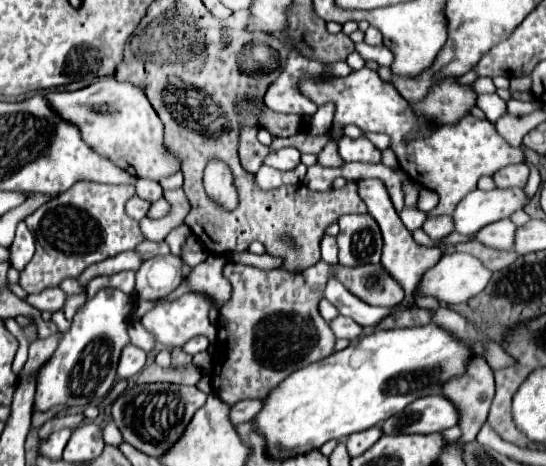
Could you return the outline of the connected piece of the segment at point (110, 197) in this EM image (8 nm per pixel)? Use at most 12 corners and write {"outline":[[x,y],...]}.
{"outline":[[76,181],[28,215],[42,293],[144,241],[134,187]]}

